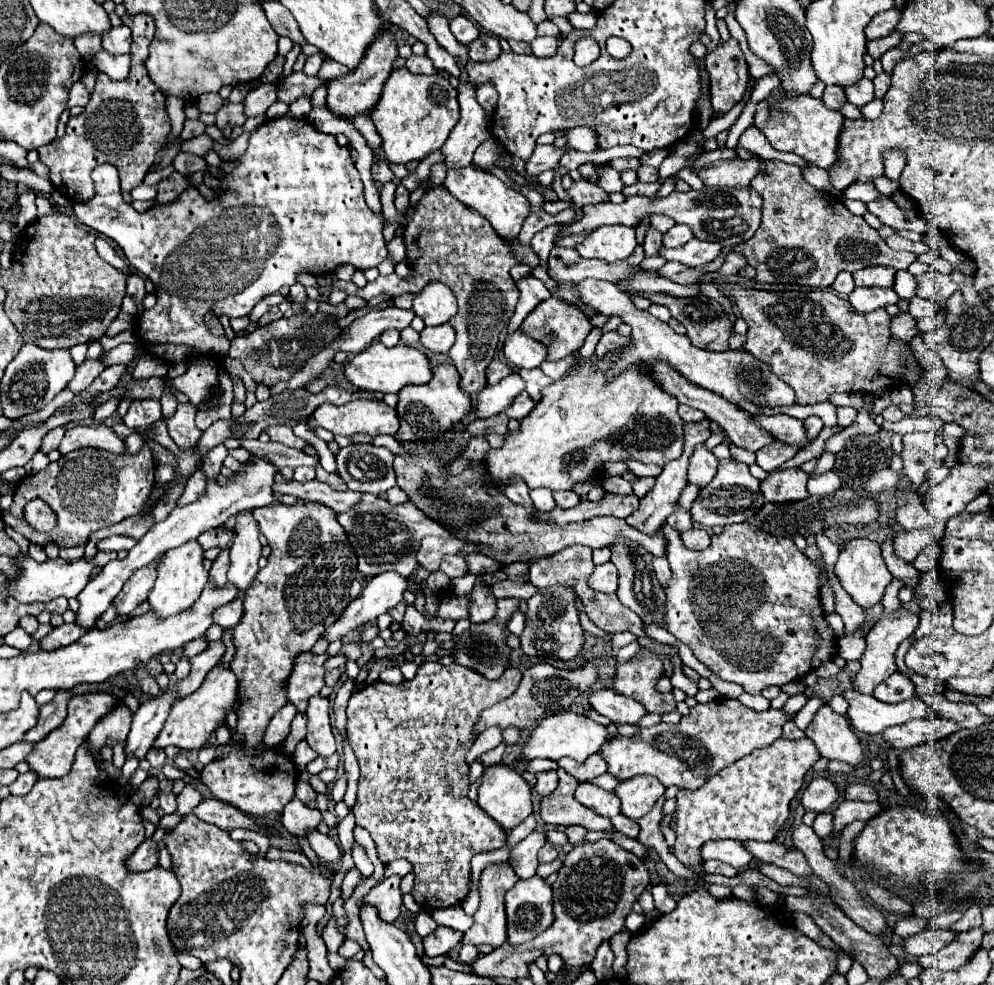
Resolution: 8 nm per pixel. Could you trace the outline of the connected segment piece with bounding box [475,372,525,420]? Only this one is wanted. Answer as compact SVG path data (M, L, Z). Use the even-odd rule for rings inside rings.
M517 372L507 376L497 386L485 386L475 400L475 416L479 420L491 418L501 414L507 406L513 404L513 400L525 390L525 382Z

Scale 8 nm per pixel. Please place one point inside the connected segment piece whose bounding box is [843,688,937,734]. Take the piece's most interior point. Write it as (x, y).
(867, 714)

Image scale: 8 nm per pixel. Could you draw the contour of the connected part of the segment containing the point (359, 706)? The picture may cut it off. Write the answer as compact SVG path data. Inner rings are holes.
M423 662L413 680L405 680L397 686L377 680L349 698L347 738L361 768L357 802L353 806L357 826L363 826L371 834L381 862L403 856L413 864L415 884L411 894L419 904L433 902L437 908L449 908L465 900L469 892L471 858L479 852L501 848L507 838L503 836L503 828L467 798L469 766L463 746L471 742L471 726L475 726L479 714L487 706L509 698L515 686L519 686L519 678L521 672L513 666L507 668L499 680L491 682L455 662L449 666Z

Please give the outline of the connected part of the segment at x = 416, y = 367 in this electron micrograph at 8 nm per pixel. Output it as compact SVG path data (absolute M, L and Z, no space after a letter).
M375 342L371 346L367 346L367 350L353 356L345 364L343 374L349 380L349 384L353 384L355 388L383 392L383 394L387 394L387 392L397 394L405 384L425 384L431 378L431 362L417 348L411 348L405 344L397 344L393 348L387 348L381 342Z

